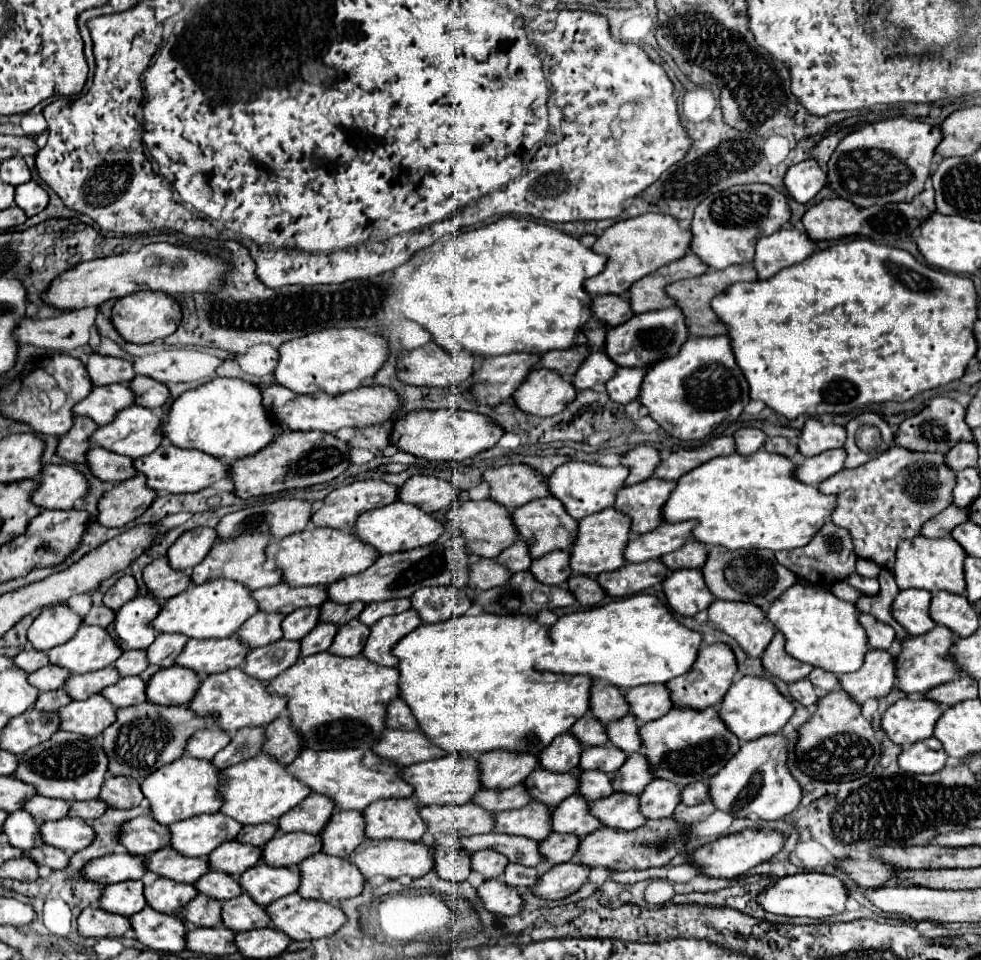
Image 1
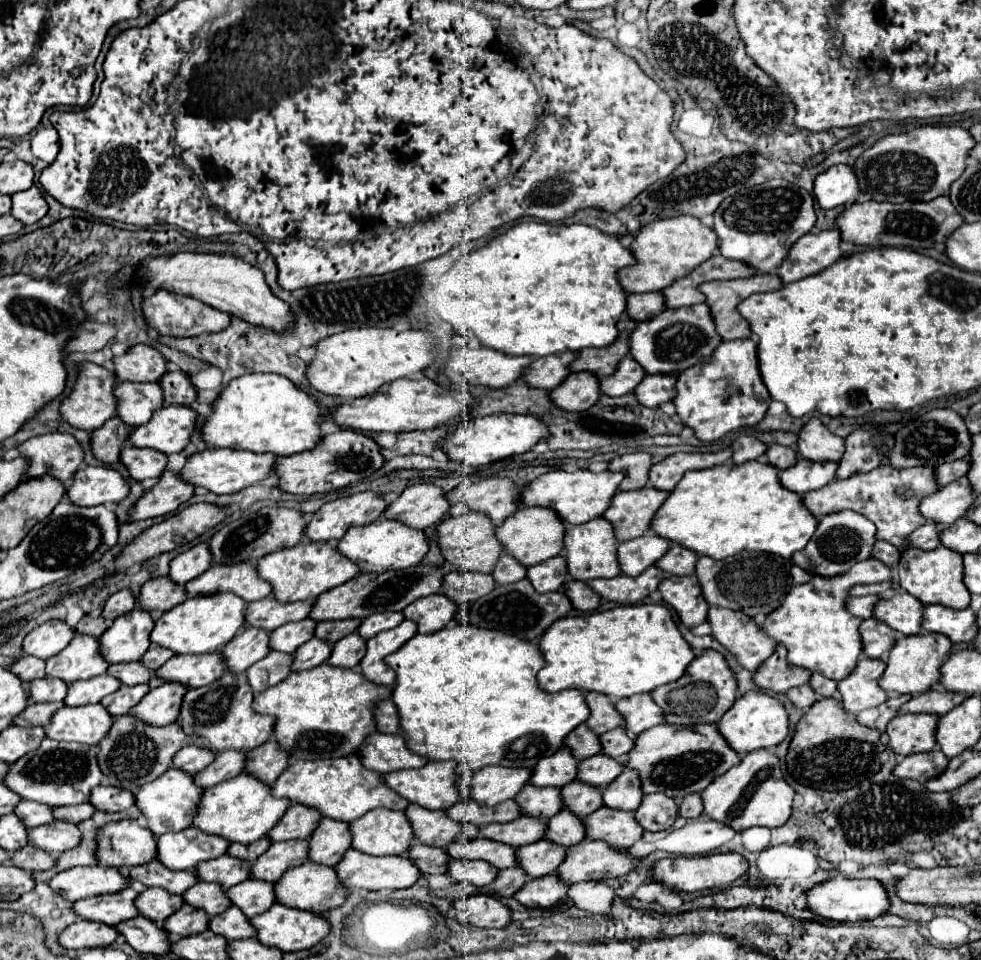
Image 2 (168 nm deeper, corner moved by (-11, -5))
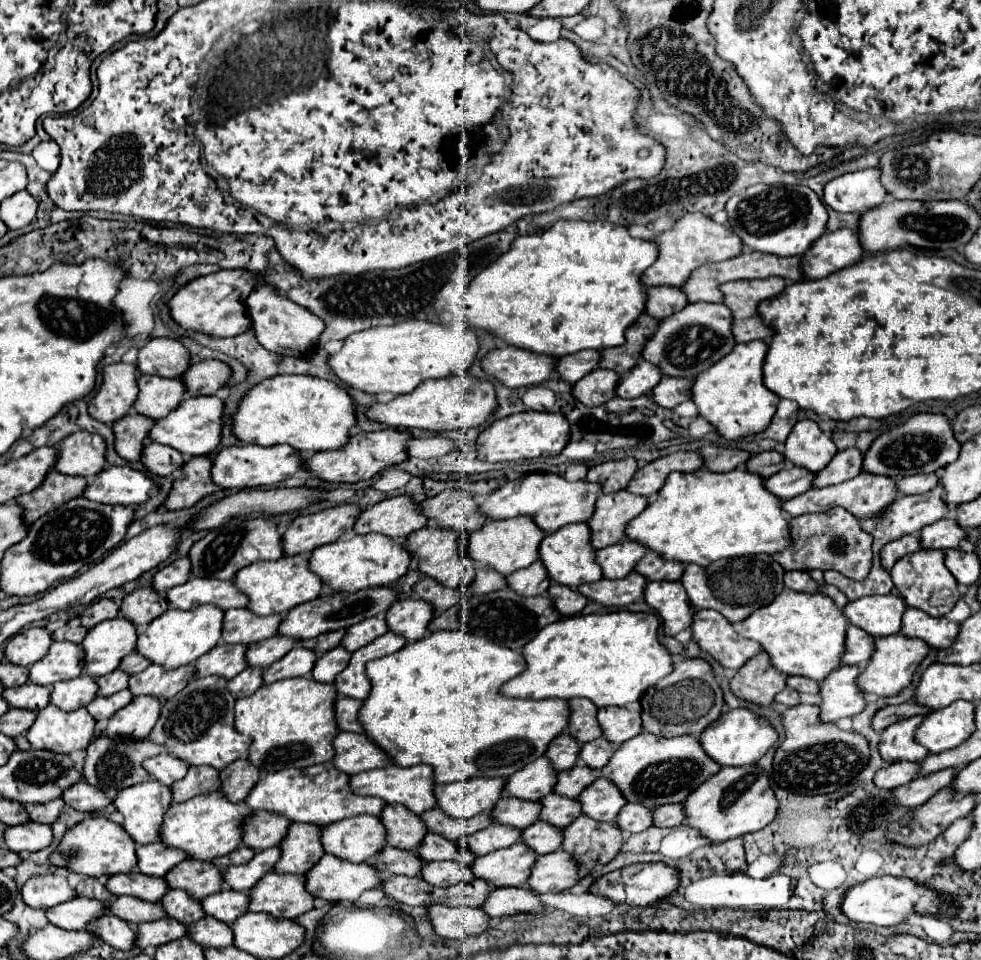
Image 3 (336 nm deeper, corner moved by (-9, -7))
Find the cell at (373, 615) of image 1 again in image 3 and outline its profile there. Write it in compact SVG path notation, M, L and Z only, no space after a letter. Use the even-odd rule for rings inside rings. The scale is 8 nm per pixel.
M382 616L362 620L346 630L346 636L342 638L342 648L346 648L348 652L354 652L386 632L388 632L388 628L386 628L386 620Z

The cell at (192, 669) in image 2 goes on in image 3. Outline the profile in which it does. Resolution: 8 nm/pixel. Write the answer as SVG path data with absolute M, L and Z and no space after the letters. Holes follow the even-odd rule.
M152 664L140 674L130 676L128 690L134 692L134 696L154 696L158 700L168 700L178 694L192 676L194 666L180 666L176 670L164 672L162 668Z

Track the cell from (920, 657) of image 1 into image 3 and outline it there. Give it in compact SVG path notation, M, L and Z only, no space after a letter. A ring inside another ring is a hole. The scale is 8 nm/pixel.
M902 634L876 638L870 662L856 678L858 688L862 692L872 692L872 694L878 694L878 696L894 696L894 694L898 694L904 686L910 684L916 666L922 662L922 658L928 654L928 650L930 648L922 640L906 638Z

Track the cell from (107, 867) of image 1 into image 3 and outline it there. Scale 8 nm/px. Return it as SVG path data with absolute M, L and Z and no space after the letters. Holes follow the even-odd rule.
M50 874L40 878L30 878L20 888L22 900L32 908L52 908L74 898L74 890L68 886L64 874Z

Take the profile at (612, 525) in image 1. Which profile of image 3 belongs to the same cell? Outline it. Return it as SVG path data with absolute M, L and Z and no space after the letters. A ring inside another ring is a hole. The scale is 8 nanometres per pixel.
M570 524L566 528L560 528L558 532L544 536L544 540L540 542L538 548L540 560L544 564L544 568L548 570L550 580L564 584L568 588L576 588L584 582L592 582L588 578L602 578L602 570L600 566L594 562L594 548L590 546L590 528L588 524Z

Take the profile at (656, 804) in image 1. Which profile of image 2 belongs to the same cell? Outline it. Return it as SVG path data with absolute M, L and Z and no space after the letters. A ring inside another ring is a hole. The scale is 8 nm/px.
M648 794L636 810L636 820L648 832L668 830L678 818L676 806L678 802L674 798L668 798L666 794Z

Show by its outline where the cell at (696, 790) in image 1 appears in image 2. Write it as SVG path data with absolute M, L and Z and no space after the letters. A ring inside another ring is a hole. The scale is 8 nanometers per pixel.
M688 794L682 802L680 802L680 816L684 818L698 818L704 812L704 804L700 802L700 794ZM692 814L692 816L686 816Z

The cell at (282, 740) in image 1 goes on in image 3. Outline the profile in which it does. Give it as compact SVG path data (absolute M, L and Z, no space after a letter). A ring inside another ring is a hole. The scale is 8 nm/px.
M236 760L234 764L226 766L220 772L220 792L230 800L230 802L242 802L250 788L258 782L260 770L254 768L248 760Z

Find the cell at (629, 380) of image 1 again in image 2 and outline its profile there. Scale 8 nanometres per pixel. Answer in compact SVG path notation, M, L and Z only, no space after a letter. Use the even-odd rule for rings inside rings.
M672 374L644 376L640 386L636 386L634 394L642 406L658 408L662 402L668 402L674 398L674 394L676 394L674 384L676 384L676 376L672 376Z

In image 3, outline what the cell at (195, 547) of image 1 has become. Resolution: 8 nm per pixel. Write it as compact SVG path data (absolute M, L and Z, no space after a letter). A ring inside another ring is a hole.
M180 558L170 562L168 566L160 568L154 576L152 576L152 588L158 592L168 592L170 588L184 584L190 576L190 560L188 558Z

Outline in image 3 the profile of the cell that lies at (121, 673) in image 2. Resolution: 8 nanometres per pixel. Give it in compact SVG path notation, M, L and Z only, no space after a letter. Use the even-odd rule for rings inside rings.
M110 672L106 676L100 676L96 682L98 682L98 692L96 696L112 696L124 688L128 688L128 674L126 672Z

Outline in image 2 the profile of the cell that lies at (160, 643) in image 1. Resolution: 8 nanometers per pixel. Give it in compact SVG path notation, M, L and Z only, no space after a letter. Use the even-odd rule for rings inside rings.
M150 646L148 648L148 652L144 654L144 658L142 658L142 662L144 662L144 666L148 666L150 670L158 670L168 658L172 658L174 654L172 654L172 650L164 650L162 646Z

